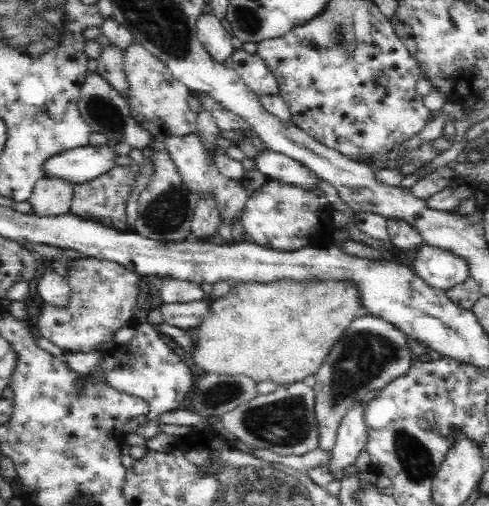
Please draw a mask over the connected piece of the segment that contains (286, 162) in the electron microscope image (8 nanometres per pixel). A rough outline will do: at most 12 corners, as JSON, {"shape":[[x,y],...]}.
{"shape":[[267,149],[252,160],[270,181],[313,191],[321,179],[287,155]]}

